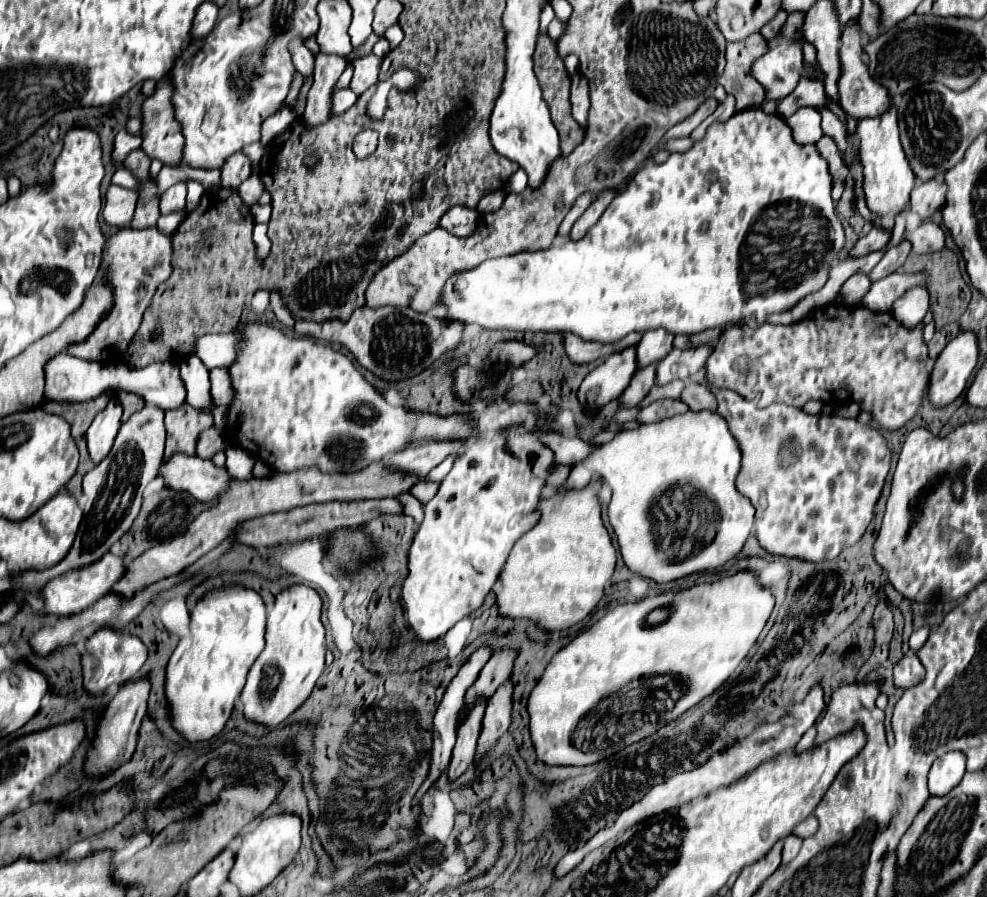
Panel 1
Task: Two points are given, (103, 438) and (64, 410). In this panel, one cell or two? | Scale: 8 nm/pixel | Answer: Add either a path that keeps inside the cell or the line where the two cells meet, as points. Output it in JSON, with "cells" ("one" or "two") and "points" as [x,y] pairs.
{"cells":"two","points":[[84,437],[97,413],[100,413],[107,406],[110,395]]}

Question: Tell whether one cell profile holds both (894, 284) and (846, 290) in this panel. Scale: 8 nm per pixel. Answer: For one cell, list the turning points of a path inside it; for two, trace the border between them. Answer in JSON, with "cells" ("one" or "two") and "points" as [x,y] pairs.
{"cells":"two","points":[[862,306],[864,296],[867,295],[867,293],[869,292],[872,282]]}

